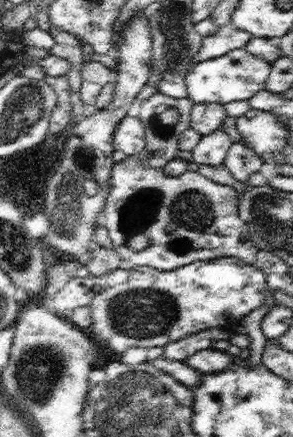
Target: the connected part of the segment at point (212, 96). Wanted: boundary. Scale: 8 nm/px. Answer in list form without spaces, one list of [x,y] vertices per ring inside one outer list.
[[[233,49],[221,57],[213,57],[213,59],[199,61],[197,65],[193,65],[191,71],[185,75],[187,95],[193,103],[225,105],[229,101],[239,101],[239,99],[247,101],[257,91],[265,89],[269,71],[271,71],[271,65],[267,61],[263,61],[261,57],[255,57],[255,55],[247,53],[245,49]]]

